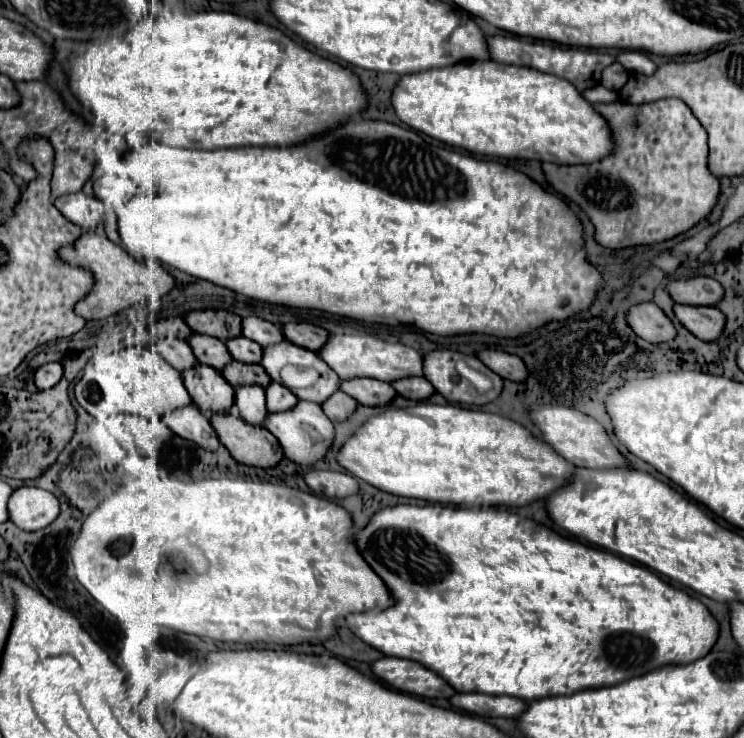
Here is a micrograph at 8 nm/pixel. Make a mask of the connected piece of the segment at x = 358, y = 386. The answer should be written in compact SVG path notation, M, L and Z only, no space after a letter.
M353 378L353 380L341 380L339 390L355 398L357 402L365 406L381 406L387 404L395 392L391 384L375 380L375 378Z

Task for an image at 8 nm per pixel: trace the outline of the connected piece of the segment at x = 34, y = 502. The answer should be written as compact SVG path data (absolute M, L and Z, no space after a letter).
M21 486L13 490L7 502L9 520L21 530L41 530L59 514L57 498L35 486Z

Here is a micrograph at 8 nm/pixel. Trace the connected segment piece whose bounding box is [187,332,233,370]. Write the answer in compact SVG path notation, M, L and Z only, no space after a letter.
M193 332L187 340L187 344L191 346L195 358L201 362L201 364L207 364L211 368L221 368L225 364L229 364L231 354L227 350L227 346L219 340L219 338L213 338L213 336L205 336L205 334L197 334Z

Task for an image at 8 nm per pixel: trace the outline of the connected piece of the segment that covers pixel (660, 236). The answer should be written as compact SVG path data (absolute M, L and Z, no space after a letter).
M665 98L665 100L657 100L657 102L649 102L643 106L629 106L625 102L609 102L609 104L593 104L595 110L607 120L609 130L611 130L611 138L613 138L613 152L607 154L605 158L593 162L593 164L573 164L573 166L563 166L563 164L551 164L545 162L543 164L543 172L547 182L551 184L551 188L555 188L555 192L559 192L563 198L571 200L573 204L577 204L587 218L593 222L595 226L595 240L597 244L605 246L605 248L625 248L625 246L637 246L637 244L655 244L655 242L663 242L667 238L673 238L685 230L689 230L693 224L697 224L701 218L705 218L719 194L719 180L709 172L707 168L707 132L705 128L699 124L699 120L693 116L693 112L687 108L687 104L679 98Z

